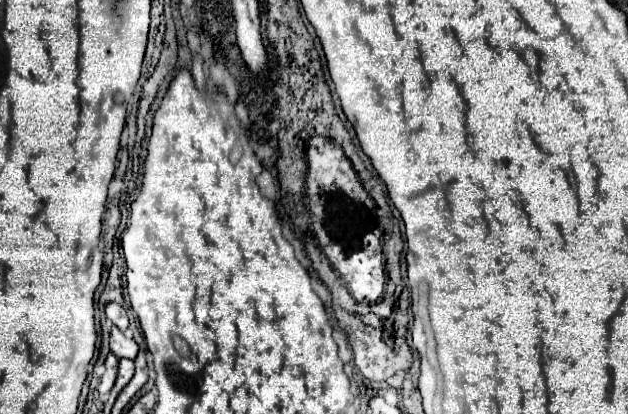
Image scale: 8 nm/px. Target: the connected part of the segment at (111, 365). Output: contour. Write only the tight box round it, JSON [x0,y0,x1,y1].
[99,353,119,395]

